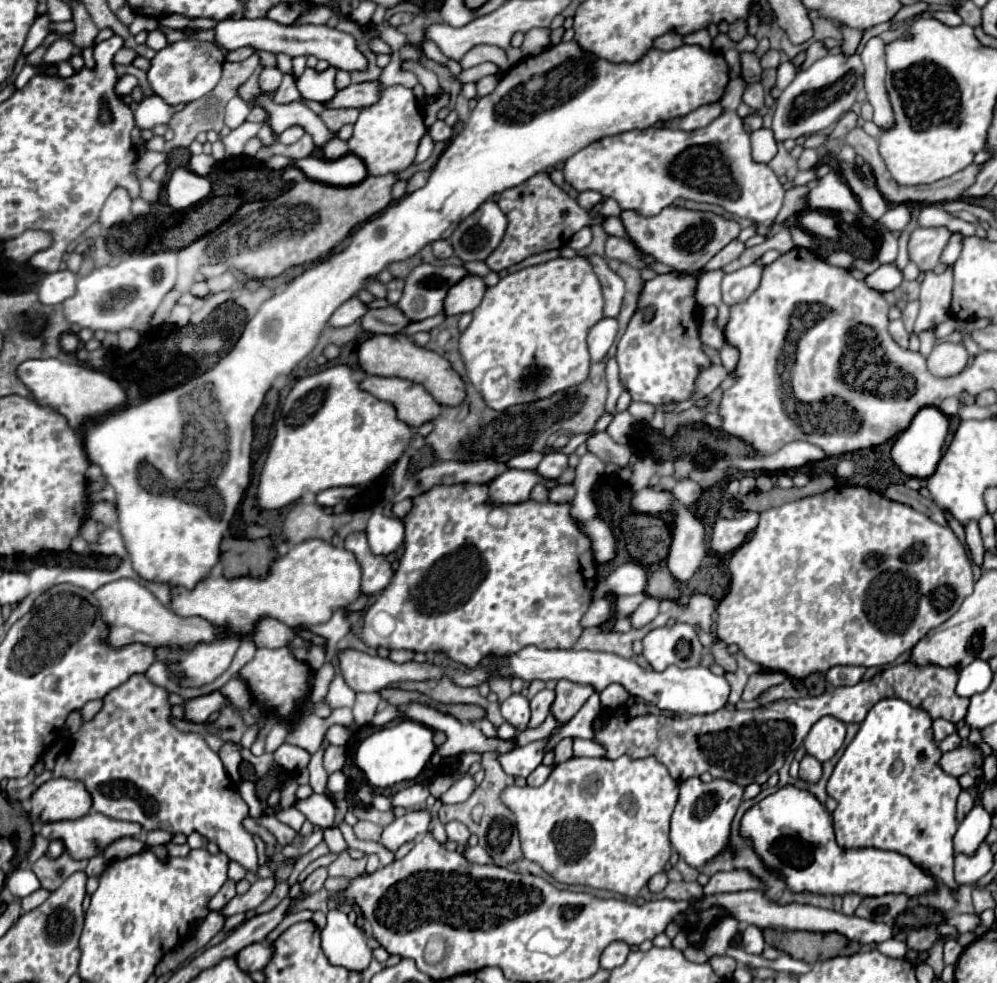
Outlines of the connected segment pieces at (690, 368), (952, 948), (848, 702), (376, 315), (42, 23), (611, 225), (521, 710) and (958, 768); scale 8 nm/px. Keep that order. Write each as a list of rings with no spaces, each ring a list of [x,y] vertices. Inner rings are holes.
[[[705,269],[697,273],[665,273],[657,275],[643,283],[637,309],[627,325],[627,331],[621,335],[617,345],[617,363],[619,363],[619,381],[629,391],[633,401],[643,403],[681,403],[689,399],[695,391],[695,383],[707,367],[711,367],[711,359],[703,351],[703,343],[699,339],[701,317],[697,309],[697,281],[705,273]],[[645,309],[655,309],[653,319],[645,319]],[[673,327],[681,327],[681,335],[669,333]]]
[[[949,939],[947,943],[945,943],[945,953],[947,953],[947,965],[955,965],[955,961],[957,961],[957,957],[961,955],[961,951],[963,951],[963,947],[957,943],[957,939]]]
[[[907,661],[887,667],[873,679],[861,681],[853,687],[837,687],[819,697],[779,699],[751,711],[719,709],[711,715],[693,717],[627,717],[623,711],[617,711],[611,719],[605,719],[605,727],[601,731],[595,731],[595,741],[605,747],[609,759],[619,759],[621,755],[643,759],[653,753],[657,761],[669,769],[675,781],[699,777],[703,771],[709,771],[713,777],[729,779],[743,787],[751,783],[765,785],[769,777],[783,767],[787,755],[797,751],[811,731],[811,725],[825,715],[831,715],[843,723],[861,723],[881,699],[899,697],[909,705],[927,711],[931,719],[941,717],[945,721],[959,723],[965,717],[969,699],[955,693],[957,679],[957,669],[943,669],[937,665],[917,667]]]
[[[395,305],[383,309],[369,309],[369,313],[365,313],[365,317],[361,319],[361,327],[373,335],[401,333],[407,323],[409,319]]]
[[[43,13],[43,15],[37,17],[37,21],[33,23],[33,27],[31,27],[31,31],[29,31],[29,37],[27,37],[25,47],[23,47],[23,53],[25,53],[25,55],[29,55],[29,53],[45,39],[45,35],[49,33],[47,27],[49,27],[49,15]]]
[[[605,217],[605,219],[603,219],[603,229],[605,229],[607,235],[617,235],[617,237],[627,239],[627,237],[625,237],[625,229],[623,229],[619,217]]]
[[[515,693],[501,703],[501,713],[505,721],[515,725],[519,731],[523,731],[529,723],[529,701],[523,695]]]
[[[965,745],[965,747],[957,747],[955,751],[943,753],[939,765],[941,765],[941,769],[943,769],[947,775],[961,777],[963,773],[967,773],[969,769],[973,769],[975,765],[981,765],[981,757],[975,755],[975,753]]]

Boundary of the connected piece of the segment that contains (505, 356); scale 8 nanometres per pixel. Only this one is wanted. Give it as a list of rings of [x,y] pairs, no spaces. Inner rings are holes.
[[[577,255],[573,259],[557,257],[553,261],[521,269],[517,273],[505,275],[495,287],[487,287],[481,305],[473,311],[471,325],[463,331],[459,339],[459,351],[467,367],[467,377],[481,393],[483,401],[497,411],[503,411],[517,403],[529,403],[535,399],[551,397],[557,391],[569,389],[585,381],[589,373],[589,351],[587,351],[587,331],[603,317],[603,295],[601,283],[593,273],[587,257]],[[503,371],[503,385],[489,383],[491,377],[501,377],[493,373]]]

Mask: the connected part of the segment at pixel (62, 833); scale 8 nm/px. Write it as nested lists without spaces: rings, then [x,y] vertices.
[[[87,813],[85,817],[81,819],[73,819],[73,821],[57,821],[57,823],[45,823],[43,829],[41,829],[41,835],[47,837],[47,839],[61,839],[63,845],[65,845],[65,851],[81,861],[81,859],[91,859],[91,857],[97,857],[97,855],[103,855],[103,851],[115,843],[117,839],[123,839],[123,837],[135,837],[141,833],[141,825],[133,825],[133,823],[127,823],[127,821],[115,821],[115,819],[109,819],[105,815],[99,815],[99,813]]]

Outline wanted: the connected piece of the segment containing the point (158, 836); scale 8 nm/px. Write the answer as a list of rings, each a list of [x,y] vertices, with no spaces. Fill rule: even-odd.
[[[153,831],[153,833],[149,833],[147,839],[145,839],[145,847],[151,849],[151,847],[155,847],[155,845],[159,845],[159,843],[169,843],[171,837],[173,837],[173,835],[167,833],[167,831]]]

